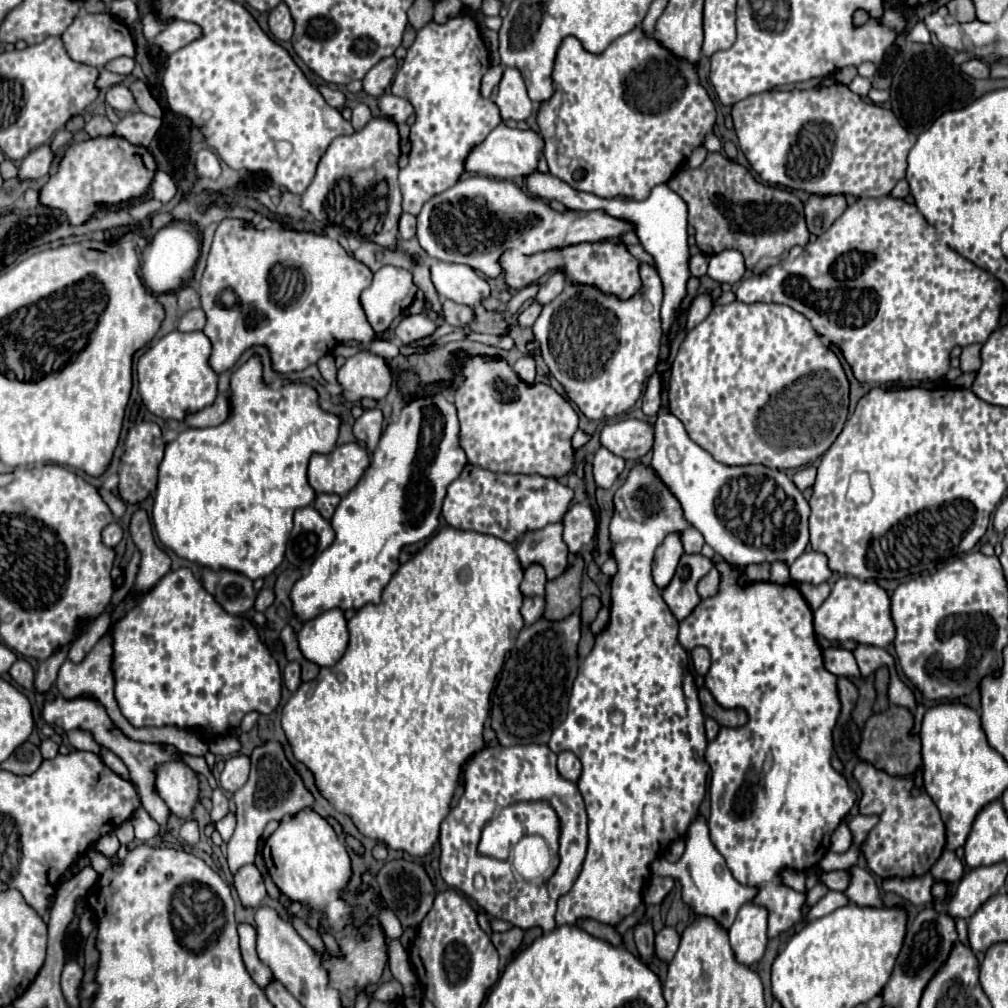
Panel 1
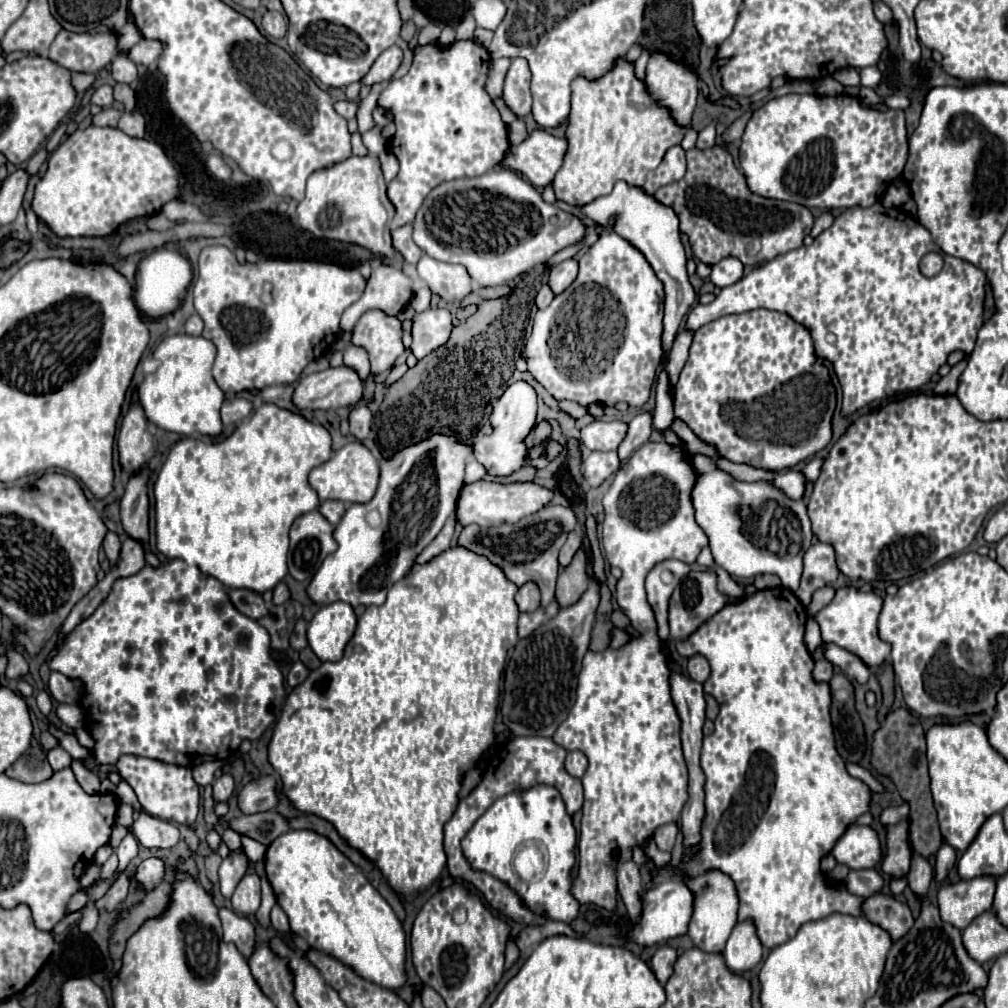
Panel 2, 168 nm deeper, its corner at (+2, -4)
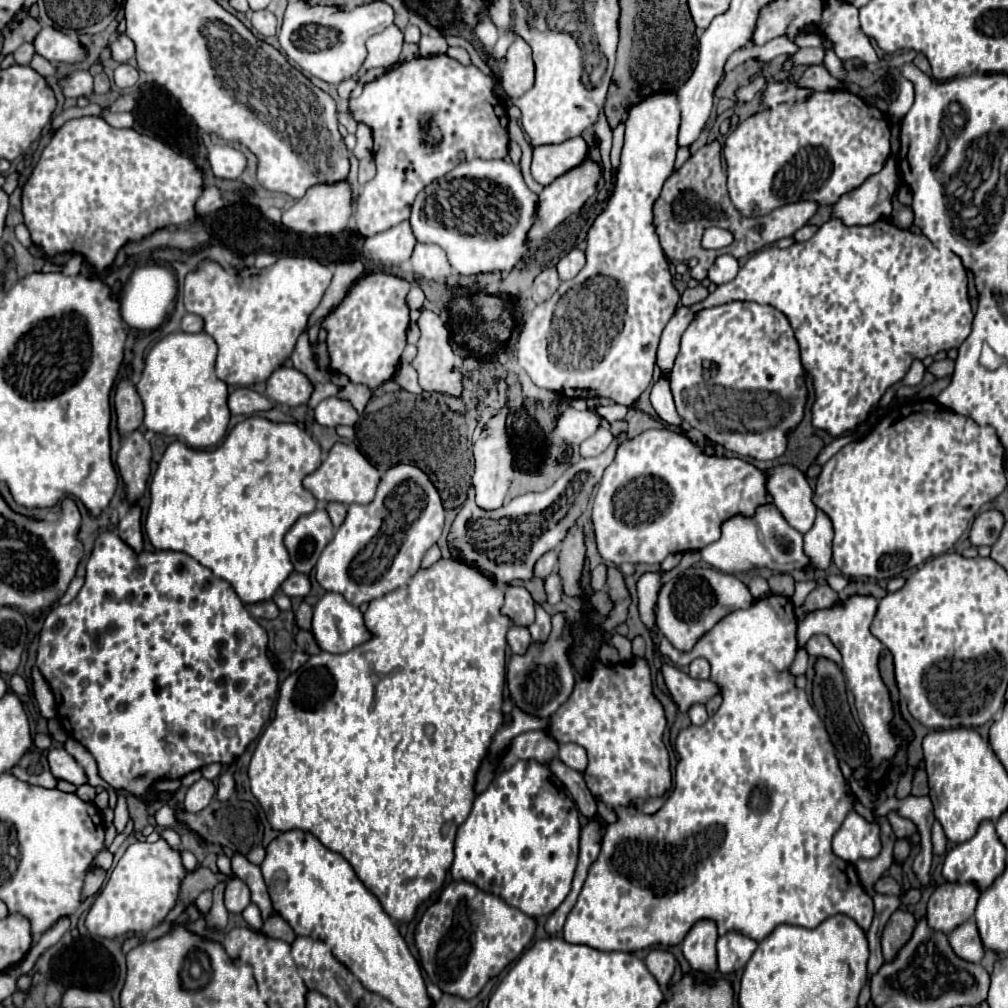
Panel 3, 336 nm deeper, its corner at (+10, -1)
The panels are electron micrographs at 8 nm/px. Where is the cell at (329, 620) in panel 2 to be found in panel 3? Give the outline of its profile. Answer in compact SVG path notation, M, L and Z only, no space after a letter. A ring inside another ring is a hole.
M326 592L314 606L310 630L320 650L330 654L344 654L370 638L362 612L334 592Z

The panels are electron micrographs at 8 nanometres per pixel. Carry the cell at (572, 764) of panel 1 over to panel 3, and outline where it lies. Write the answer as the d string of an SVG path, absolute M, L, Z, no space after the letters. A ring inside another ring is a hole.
M562 744L560 746L560 752L558 752L558 758L572 770L578 770L582 772L586 768L586 750L578 744Z

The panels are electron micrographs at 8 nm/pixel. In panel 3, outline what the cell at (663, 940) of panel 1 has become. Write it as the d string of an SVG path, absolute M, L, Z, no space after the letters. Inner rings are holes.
M658 948L650 950L650 954L646 956L646 966L648 966L650 974L658 980L660 988L666 990L672 974L674 974L674 968L676 968L676 960L674 960L672 952L658 950Z

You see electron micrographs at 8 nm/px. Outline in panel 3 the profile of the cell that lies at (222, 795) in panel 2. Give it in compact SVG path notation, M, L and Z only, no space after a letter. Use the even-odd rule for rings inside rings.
M200 778L186 792L186 800L184 800L186 812L200 812L200 810L204 810L214 796L216 796L216 784L206 780L206 778Z

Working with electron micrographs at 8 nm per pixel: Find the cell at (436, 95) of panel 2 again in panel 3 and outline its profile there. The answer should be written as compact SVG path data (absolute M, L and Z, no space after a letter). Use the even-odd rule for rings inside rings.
M448 54L414 58L392 68L380 80L368 82L364 92L350 100L354 120L370 126L374 138L376 176L362 188L356 208L356 230L362 236L374 236L410 218L410 208L420 190L442 178L462 162L474 158L496 160L508 154L508 116L504 104L494 96L494 80L474 64L460 64Z

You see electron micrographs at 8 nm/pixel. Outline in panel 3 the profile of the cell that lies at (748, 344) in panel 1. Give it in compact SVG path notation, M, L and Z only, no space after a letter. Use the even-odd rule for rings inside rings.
M730 302L702 310L682 334L670 386L682 420L698 428L714 444L754 460L776 460L786 452L788 438L800 426L808 402L804 366L788 318L780 310L756 302Z

